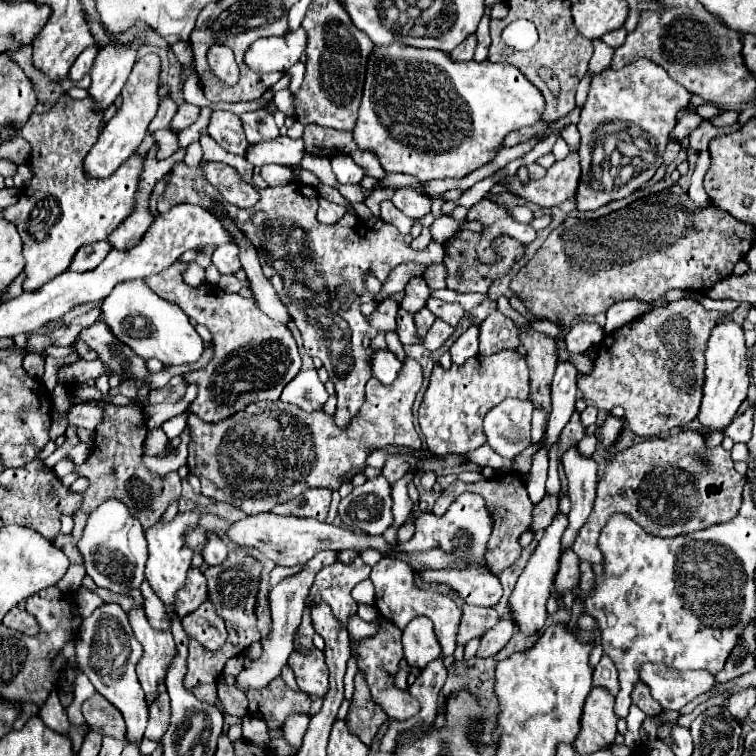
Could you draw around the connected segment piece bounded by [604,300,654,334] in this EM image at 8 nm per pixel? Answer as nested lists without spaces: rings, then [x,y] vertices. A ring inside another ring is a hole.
[[[624,300],[624,302],[616,302],[608,312],[608,320],[604,326],[606,334],[612,334],[614,330],[618,330],[620,326],[628,324],[630,320],[634,320],[636,316],[640,316],[642,312],[646,312],[650,308],[650,304],[654,304],[654,300],[646,302],[646,300]]]

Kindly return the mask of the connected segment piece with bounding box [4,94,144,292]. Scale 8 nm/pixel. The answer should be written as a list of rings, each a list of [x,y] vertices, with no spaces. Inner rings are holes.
[[[64,94],[52,110],[32,114],[20,130],[22,138],[32,146],[30,168],[34,178],[30,182],[30,194],[24,190],[14,206],[4,208],[4,218],[18,228],[22,238],[22,254],[26,260],[24,292],[34,292],[54,276],[66,272],[80,246],[106,240],[134,208],[144,156],[134,154],[106,180],[88,180],[82,172],[82,162],[98,140],[100,120],[102,114],[94,112],[92,98],[72,100]]]

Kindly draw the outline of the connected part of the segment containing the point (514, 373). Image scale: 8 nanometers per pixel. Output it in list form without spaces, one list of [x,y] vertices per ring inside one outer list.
[[[504,350],[492,356],[470,358],[464,366],[452,366],[448,372],[434,366],[430,386],[418,412],[418,424],[432,454],[468,454],[486,442],[482,418],[504,398],[528,400],[528,366],[516,350]]]

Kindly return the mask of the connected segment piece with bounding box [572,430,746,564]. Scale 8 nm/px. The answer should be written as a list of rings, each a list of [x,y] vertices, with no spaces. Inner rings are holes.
[[[682,430],[664,438],[648,438],[624,450],[616,458],[610,458],[604,478],[598,482],[594,510],[588,522],[580,528],[580,534],[572,546],[578,558],[602,564],[596,538],[600,536],[606,520],[616,512],[630,516],[646,532],[662,538],[690,534],[700,528],[732,520],[740,510],[746,478],[734,470],[728,450],[722,446],[706,448],[702,442],[700,432]],[[702,452],[704,458],[710,460],[708,464],[698,462]]]

